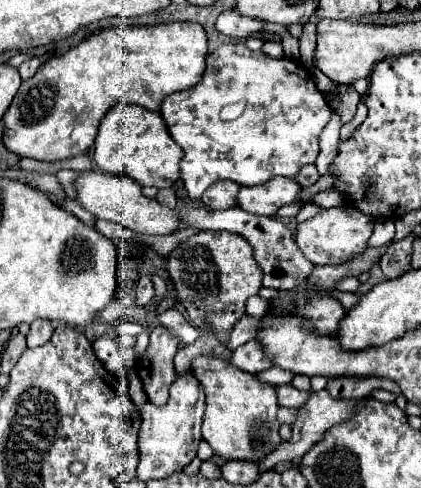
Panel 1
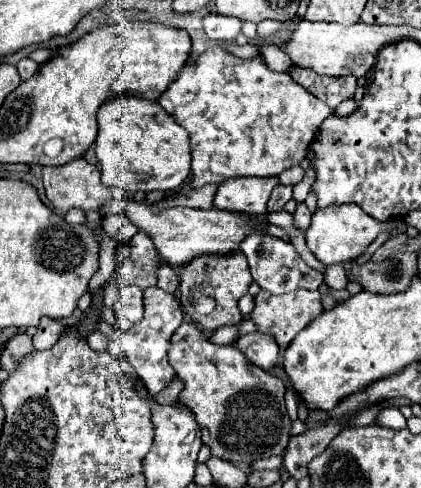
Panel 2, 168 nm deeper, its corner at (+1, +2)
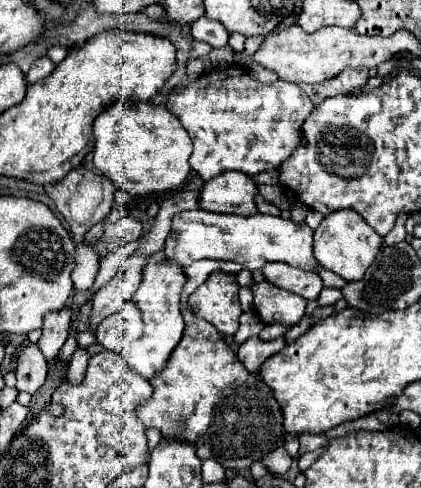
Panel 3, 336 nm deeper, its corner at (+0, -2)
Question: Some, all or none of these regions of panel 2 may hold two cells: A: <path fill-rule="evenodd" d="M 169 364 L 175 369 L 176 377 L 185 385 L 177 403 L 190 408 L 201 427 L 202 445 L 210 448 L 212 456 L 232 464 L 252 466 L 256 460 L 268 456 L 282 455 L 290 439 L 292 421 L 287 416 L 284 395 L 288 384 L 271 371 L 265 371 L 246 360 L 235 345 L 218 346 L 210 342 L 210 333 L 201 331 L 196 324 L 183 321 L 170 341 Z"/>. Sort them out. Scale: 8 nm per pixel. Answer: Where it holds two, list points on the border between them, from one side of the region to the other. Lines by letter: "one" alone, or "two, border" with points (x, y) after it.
A: one

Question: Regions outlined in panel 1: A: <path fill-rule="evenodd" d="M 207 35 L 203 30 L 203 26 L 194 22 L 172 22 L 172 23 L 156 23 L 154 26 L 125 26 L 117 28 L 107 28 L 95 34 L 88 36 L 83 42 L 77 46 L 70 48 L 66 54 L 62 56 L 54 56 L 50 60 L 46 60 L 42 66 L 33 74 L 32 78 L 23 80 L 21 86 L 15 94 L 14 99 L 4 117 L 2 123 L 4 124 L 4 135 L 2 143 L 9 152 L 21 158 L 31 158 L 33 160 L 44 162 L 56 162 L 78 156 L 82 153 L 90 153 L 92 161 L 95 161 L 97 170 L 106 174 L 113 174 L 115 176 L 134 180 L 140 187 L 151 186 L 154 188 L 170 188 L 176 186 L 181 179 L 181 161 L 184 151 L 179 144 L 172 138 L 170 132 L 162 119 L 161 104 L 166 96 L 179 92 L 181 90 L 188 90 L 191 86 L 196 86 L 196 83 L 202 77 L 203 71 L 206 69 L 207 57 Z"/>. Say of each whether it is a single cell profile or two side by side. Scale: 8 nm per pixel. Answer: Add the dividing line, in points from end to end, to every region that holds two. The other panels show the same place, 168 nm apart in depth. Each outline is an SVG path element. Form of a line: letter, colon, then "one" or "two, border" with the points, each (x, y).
A: two, border (158, 111), (127, 100), (118, 101), (101, 118), (91, 152)

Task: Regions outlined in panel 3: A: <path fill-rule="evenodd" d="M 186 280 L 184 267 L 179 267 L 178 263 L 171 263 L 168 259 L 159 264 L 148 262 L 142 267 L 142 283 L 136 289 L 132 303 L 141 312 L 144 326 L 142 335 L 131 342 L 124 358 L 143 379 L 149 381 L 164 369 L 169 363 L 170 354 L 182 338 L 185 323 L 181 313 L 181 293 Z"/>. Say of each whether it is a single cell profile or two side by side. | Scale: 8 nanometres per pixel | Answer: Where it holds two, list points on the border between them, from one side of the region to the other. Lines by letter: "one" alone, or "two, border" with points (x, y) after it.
A: one

